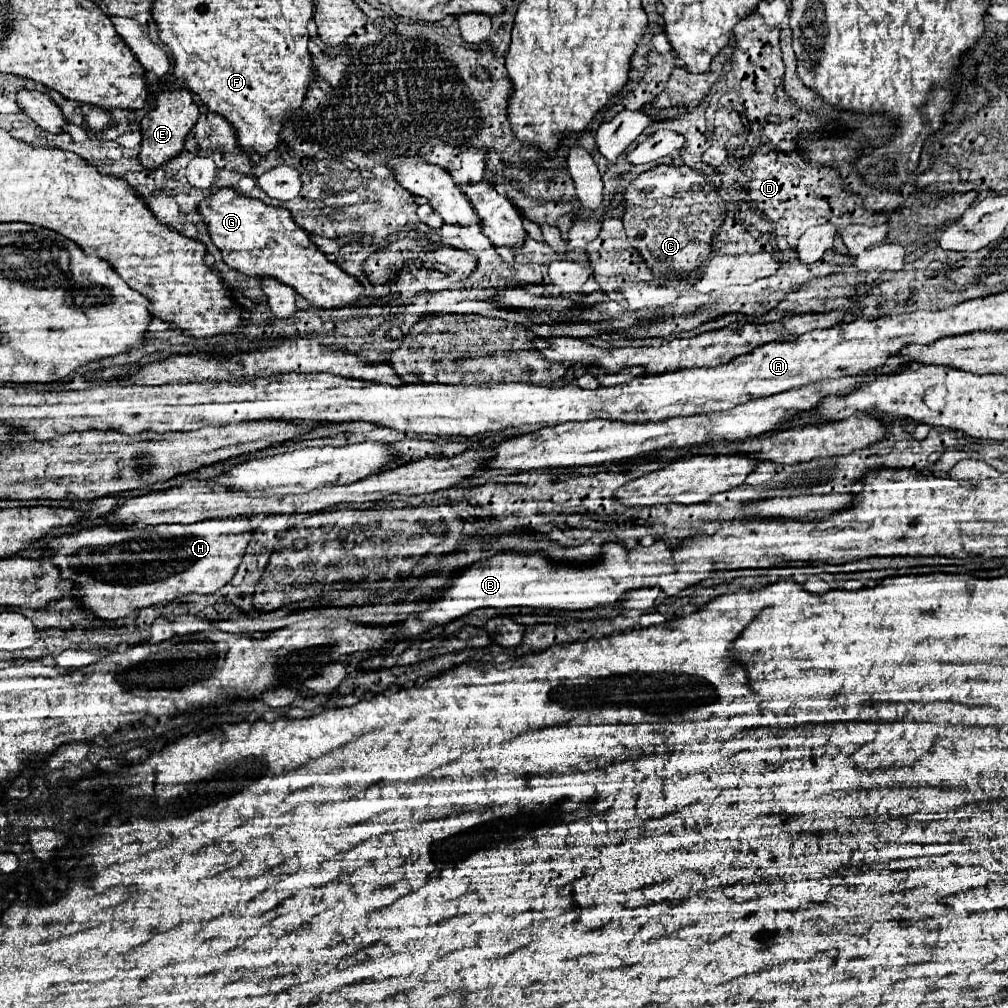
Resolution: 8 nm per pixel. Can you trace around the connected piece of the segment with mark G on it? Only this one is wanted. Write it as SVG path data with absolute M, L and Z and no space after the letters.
M222 188L216 194L204 198L198 204L198 210L204 218L204 222L208 224L208 232L212 236L212 242L218 246L218 250L224 256L224 262L246 274L246 276L258 276L258 278L274 278L278 282L284 282L288 286L292 286L300 296L304 296L312 306L316 308L342 308L342 306L352 306L360 300L364 286L350 274L346 274L336 262L328 260L326 254L308 238L308 232L304 228L300 228L292 214L286 208L274 208L274 206L266 206L260 200L248 198L244 194L238 194L232 188Z

